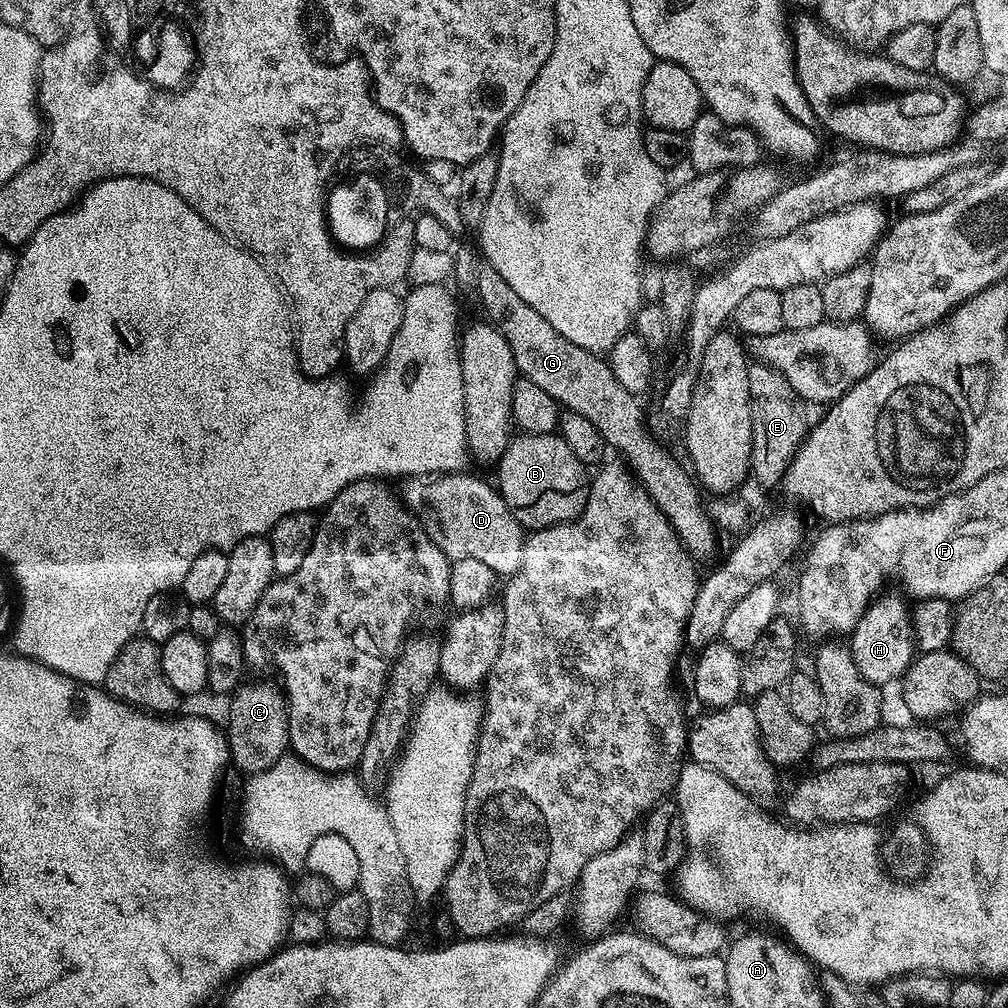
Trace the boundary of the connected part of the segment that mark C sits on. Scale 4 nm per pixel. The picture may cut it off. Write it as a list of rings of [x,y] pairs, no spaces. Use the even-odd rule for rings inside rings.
[[[248,684],[236,689],[231,693],[232,705],[228,708],[228,750],[230,760],[248,774],[263,774],[273,768],[280,759],[289,751],[288,743],[288,701],[285,693],[279,687],[272,684]]]

